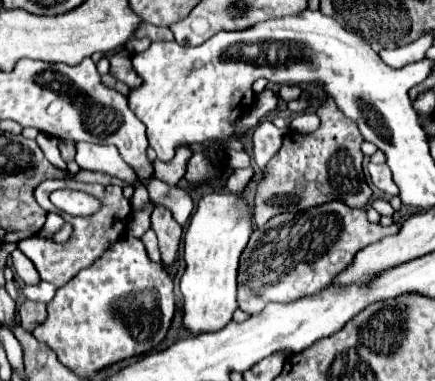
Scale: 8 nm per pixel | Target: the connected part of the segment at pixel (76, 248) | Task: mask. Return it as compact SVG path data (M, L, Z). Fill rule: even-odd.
M52 179L52 181L40 183L36 187L34 195L36 195L36 201L38 201L38 205L42 209L54 211L54 213L66 217L66 221L74 225L74 233L72 233L72 237L66 243L54 243L54 241L46 241L46 239L40 239L40 237L28 237L28 239L18 243L18 249L24 251L24 255L34 263L34 267L38 269L42 281L48 281L48 283L52 283L56 287L66 285L74 275L78 275L78 271L90 267L94 263L94 259L100 257L110 245L114 245L116 241L126 237L126 225L128 225L128 217L130 217L132 211L128 211L128 199L122 195L120 187L96 185L96 183L80 183L76 179ZM64 187L78 189L78 191L84 191L84 193L96 197L102 203L100 211L90 215L90 217L68 217L64 211L54 207L50 203L50 199L48 199L52 191L64 189Z

